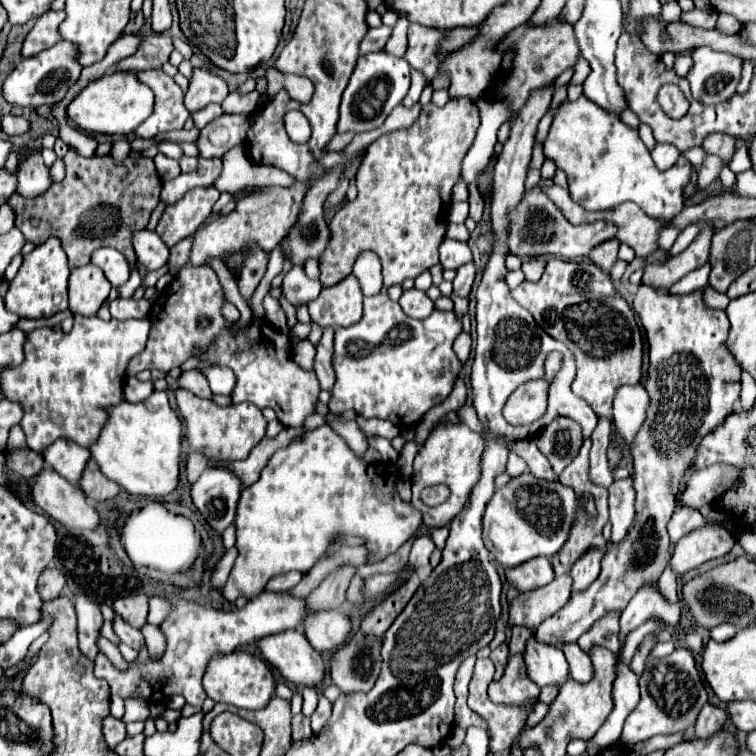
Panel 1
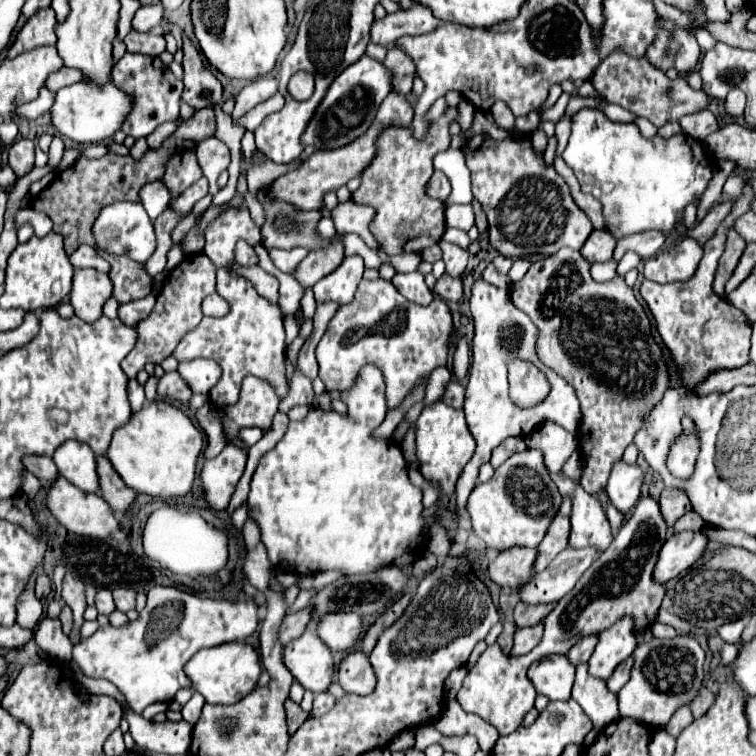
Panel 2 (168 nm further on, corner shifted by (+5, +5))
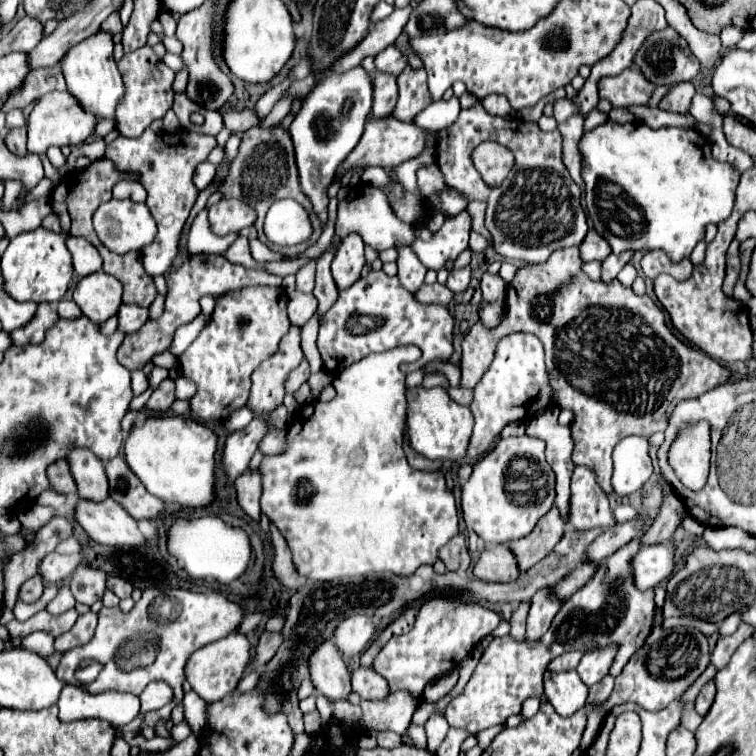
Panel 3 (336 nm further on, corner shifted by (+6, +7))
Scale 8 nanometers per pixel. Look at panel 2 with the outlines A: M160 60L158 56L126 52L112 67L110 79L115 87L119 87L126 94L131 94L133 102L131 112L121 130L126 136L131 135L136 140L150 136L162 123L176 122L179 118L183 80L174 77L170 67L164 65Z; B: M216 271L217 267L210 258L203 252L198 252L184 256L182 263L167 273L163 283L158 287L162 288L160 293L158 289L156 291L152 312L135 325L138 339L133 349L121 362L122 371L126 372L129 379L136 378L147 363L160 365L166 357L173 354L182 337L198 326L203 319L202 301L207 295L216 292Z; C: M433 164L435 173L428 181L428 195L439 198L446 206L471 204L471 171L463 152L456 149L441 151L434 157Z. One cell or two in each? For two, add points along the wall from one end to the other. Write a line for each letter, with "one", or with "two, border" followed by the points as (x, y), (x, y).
A: one
B: one
C: two, border (435, 170), (439, 169), (450, 184), (449, 195), (445, 202)

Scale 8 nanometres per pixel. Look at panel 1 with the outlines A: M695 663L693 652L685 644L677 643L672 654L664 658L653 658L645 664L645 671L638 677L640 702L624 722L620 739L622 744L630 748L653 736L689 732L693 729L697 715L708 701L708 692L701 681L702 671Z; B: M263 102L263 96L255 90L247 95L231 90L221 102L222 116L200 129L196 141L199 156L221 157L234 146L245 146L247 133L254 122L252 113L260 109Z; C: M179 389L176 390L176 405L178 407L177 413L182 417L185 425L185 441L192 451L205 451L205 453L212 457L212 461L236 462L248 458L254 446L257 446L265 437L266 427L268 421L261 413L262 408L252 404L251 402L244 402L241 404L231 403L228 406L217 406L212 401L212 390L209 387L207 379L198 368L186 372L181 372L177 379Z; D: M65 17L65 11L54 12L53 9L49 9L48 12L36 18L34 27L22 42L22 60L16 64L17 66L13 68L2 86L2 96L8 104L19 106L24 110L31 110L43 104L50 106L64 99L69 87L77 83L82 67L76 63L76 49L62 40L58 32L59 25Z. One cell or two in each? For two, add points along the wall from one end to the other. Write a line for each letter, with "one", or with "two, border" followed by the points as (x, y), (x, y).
A: one
B: two, border (224, 113), (238, 113), (251, 114)
C: two, border (179, 389), (190, 390), (200, 397), (211, 399)
D: two, border (61, 40), (35, 55), (22, 58)

